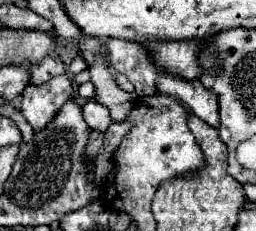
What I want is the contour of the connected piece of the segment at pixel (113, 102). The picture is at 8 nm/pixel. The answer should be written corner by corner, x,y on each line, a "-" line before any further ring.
102,45
100,51
96,53
94,61
88,65
90,81
94,83
94,89
96,89
90,99
104,105
110,111
112,123
122,123
130,115
130,111
132,111
134,103
136,103
136,95
126,93
116,85
114,73
106,65
104,51
106,51
106,47

